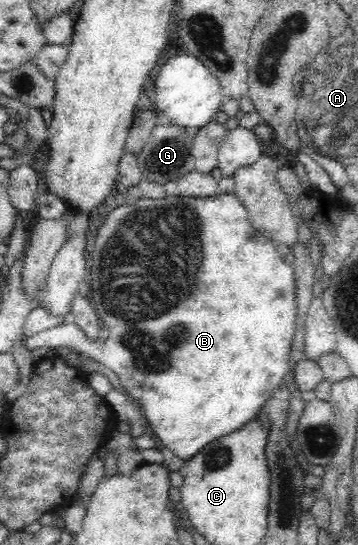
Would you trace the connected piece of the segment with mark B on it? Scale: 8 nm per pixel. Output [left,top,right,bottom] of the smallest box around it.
[23,192,299,460]

